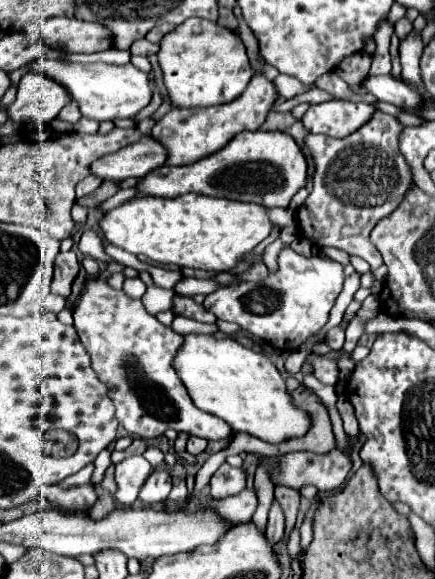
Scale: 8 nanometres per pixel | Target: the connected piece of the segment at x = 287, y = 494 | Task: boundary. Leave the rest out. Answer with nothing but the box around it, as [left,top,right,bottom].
[275,486,301,542]

